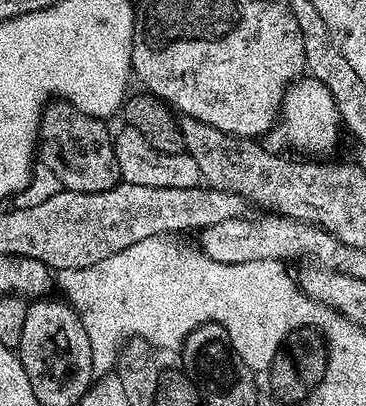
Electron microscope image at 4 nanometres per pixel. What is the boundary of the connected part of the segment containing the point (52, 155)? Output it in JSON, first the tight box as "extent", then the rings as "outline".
{"extent":[38,99,121,192],"outline":[[[53,99],[40,118],[38,160],[57,175],[61,189],[105,192],[121,183],[113,133],[103,119],[78,110],[67,100]]]}

